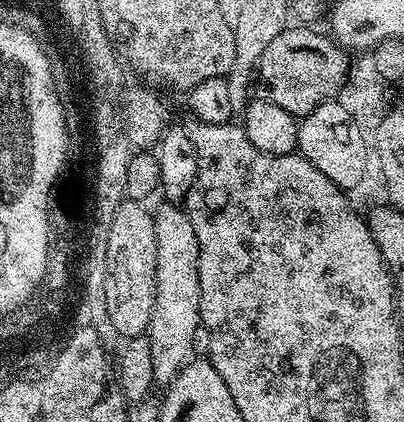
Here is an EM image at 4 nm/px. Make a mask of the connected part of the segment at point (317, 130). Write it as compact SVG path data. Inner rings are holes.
M324 101L301 119L298 126L297 152L304 159L308 159L308 163L312 163L312 167L316 167L320 175L328 175L331 183L338 181L343 185L351 185L362 173L362 145L367 138L362 133L363 126L358 121L359 126L354 122L353 115L339 101Z

